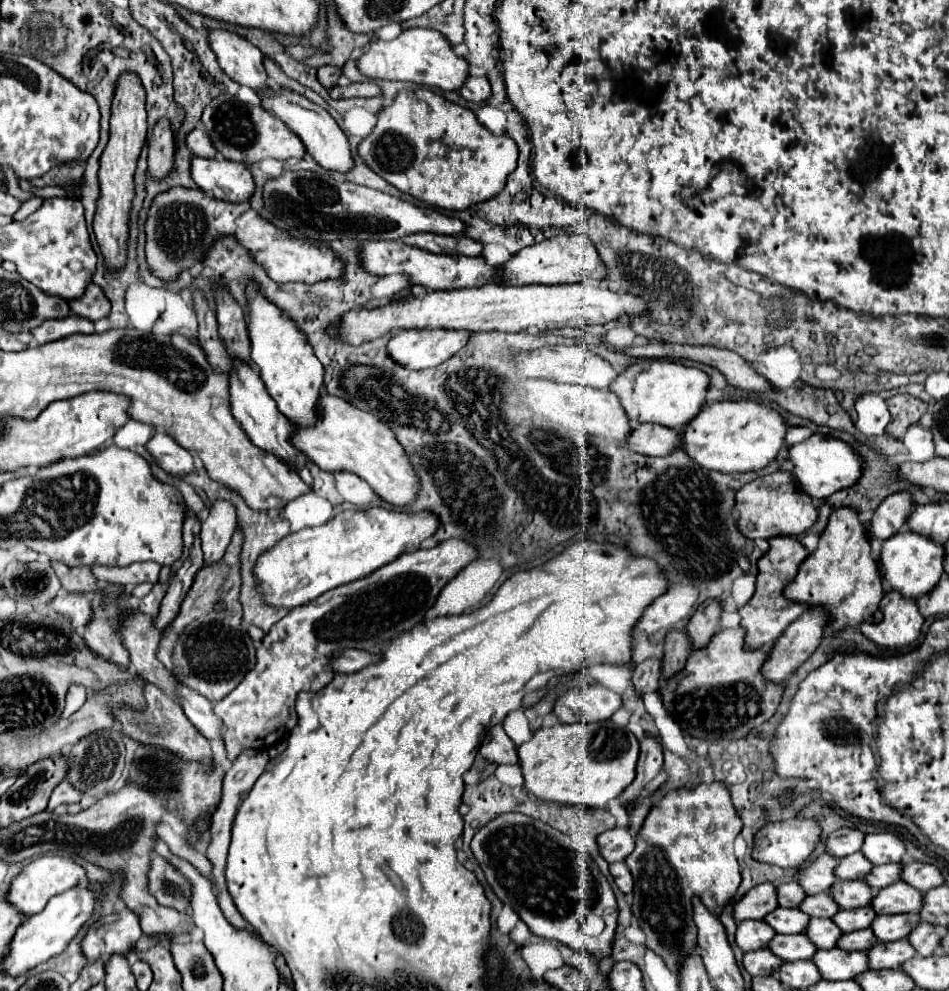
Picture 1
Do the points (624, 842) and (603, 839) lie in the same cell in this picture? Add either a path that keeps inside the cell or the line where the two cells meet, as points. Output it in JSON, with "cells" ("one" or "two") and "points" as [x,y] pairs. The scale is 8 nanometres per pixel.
{"cells":"one","points":[[606,835]]}

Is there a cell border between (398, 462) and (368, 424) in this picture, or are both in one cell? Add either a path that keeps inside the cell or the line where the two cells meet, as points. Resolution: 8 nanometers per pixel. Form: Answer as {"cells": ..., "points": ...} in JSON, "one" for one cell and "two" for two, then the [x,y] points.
{"cells":"one","points":[[380,458]]}

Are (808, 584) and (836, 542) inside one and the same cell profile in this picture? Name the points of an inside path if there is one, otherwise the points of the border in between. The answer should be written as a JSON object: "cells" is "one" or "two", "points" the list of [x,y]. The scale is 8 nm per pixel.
{"cells":"one","points":[[822,559],[833,557]]}

